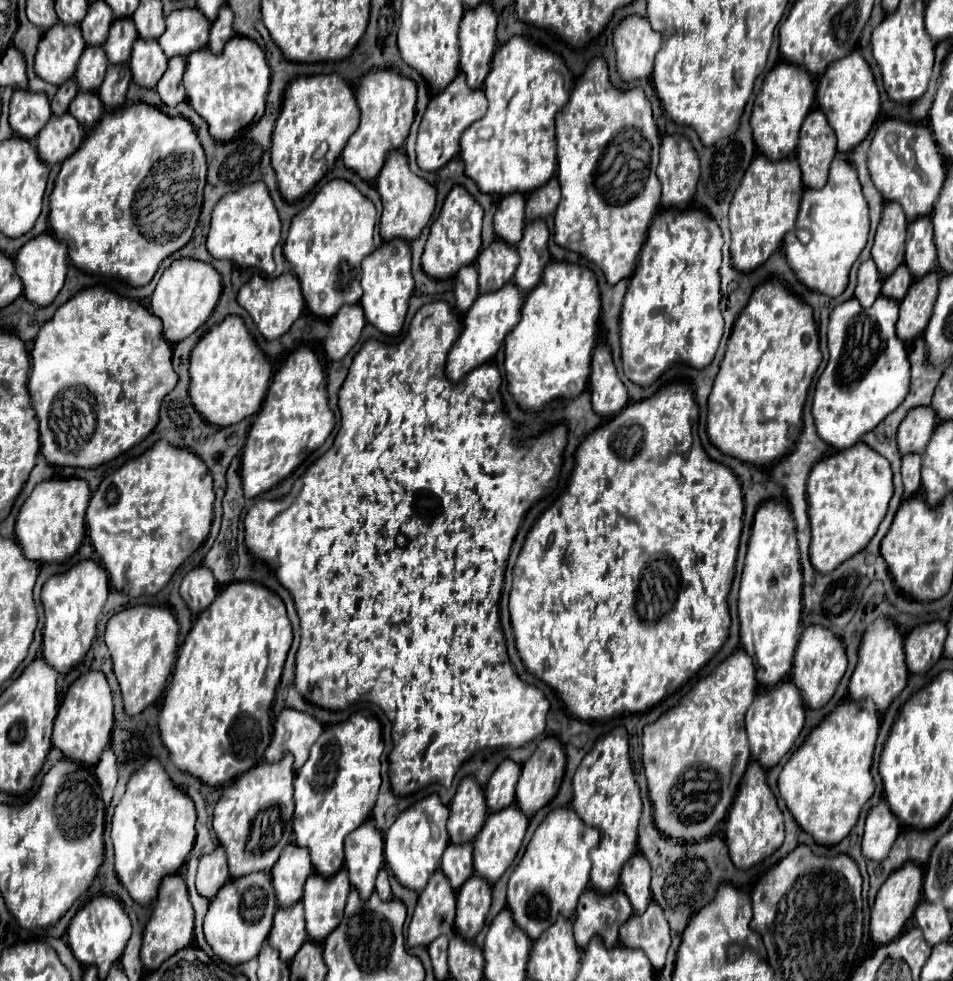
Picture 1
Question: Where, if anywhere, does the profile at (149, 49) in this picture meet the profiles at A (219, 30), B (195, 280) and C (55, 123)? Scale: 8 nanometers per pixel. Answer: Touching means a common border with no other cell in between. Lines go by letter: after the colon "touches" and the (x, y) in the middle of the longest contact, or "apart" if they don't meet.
A: apart
B: apart
C: apart

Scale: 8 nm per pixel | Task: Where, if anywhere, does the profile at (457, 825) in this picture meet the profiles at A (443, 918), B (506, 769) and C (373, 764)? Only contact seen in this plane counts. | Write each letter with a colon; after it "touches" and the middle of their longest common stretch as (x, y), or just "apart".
A: apart
B: touches (484, 801)
C: apart

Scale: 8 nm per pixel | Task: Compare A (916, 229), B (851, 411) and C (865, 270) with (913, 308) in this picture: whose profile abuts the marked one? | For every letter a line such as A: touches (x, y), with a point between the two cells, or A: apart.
A: touches (925, 274)
B: touches (895, 325)
C: apart

